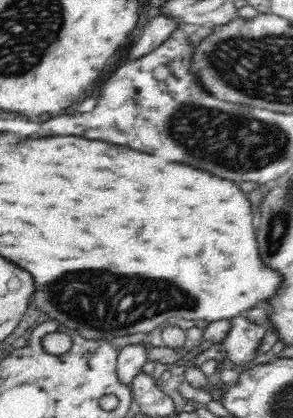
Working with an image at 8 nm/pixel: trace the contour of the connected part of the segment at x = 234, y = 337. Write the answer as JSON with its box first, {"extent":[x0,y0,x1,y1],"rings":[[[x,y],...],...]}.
{"extent":[223,315,267,364],"rings":[[[244,315],[231,319],[231,328],[224,338],[223,345],[228,353],[227,359],[234,364],[245,364],[255,358],[256,349],[267,330],[246,320]]]}

